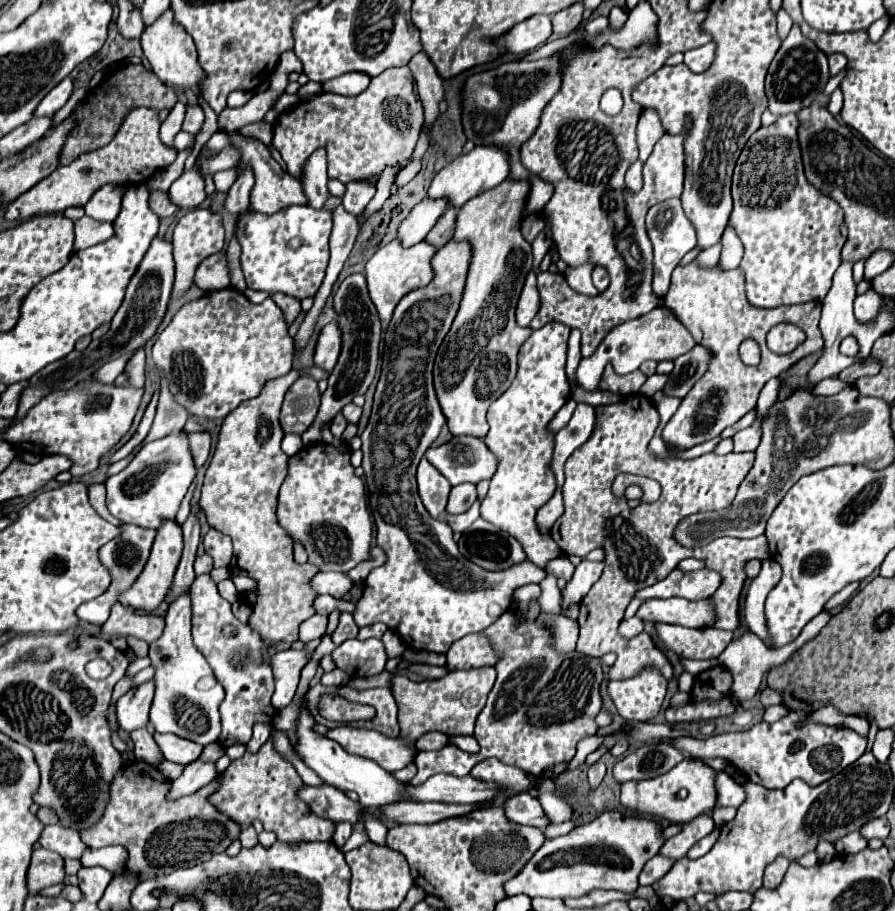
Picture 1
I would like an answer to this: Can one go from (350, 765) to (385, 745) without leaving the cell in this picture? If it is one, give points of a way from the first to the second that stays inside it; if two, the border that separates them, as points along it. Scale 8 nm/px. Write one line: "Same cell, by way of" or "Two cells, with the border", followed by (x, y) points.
Two cells, with the border (325, 736), (340, 744), (349, 754), (372, 760), (379, 764), (381, 768), (387, 770), (387, 772), (392, 773)

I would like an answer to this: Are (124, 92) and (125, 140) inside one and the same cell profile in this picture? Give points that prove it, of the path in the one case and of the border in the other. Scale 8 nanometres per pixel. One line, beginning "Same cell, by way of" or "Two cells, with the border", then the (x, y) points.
Two cells, with the border (88, 152), (110, 144), (125, 121), (127, 114), (131, 113), (131, 110), (145, 107), (156, 110), (159, 113)

